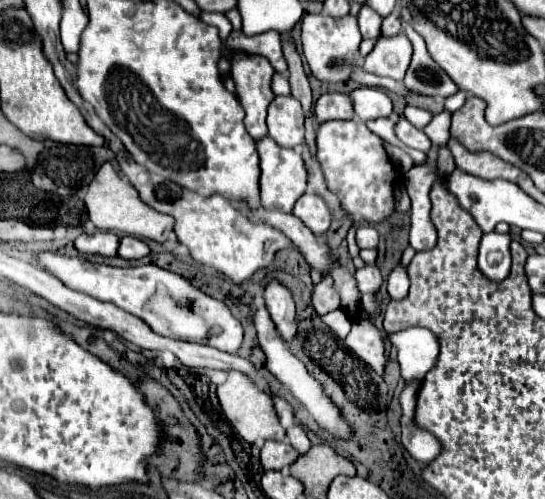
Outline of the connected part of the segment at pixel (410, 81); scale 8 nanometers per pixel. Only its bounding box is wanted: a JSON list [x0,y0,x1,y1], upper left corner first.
[401,20,458,96]

